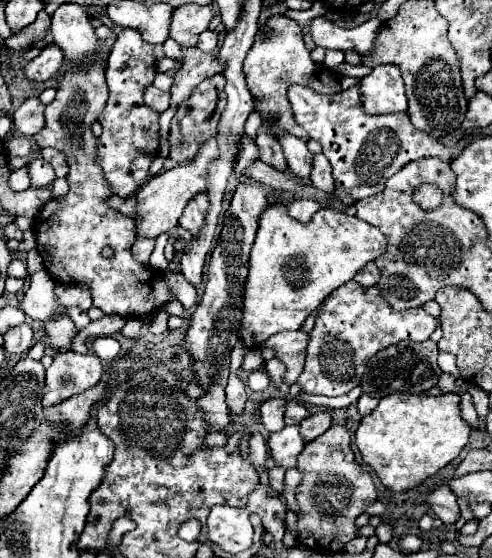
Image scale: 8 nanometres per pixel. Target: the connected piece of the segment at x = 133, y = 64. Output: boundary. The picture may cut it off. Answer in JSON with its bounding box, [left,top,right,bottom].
[98,29,158,197]

